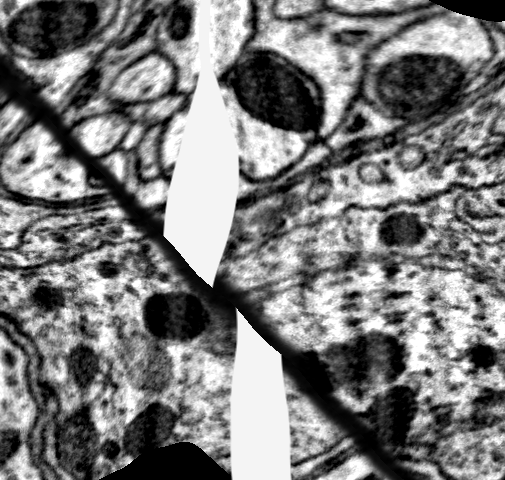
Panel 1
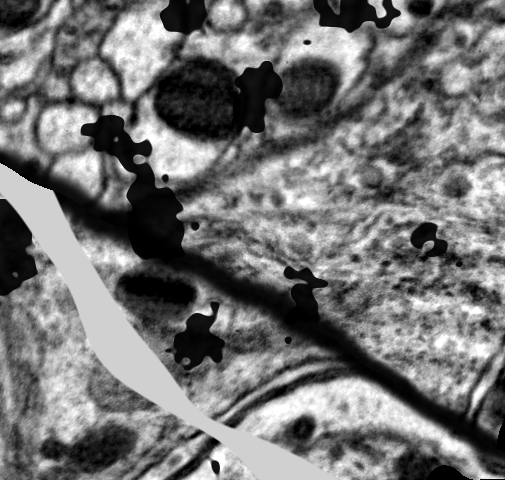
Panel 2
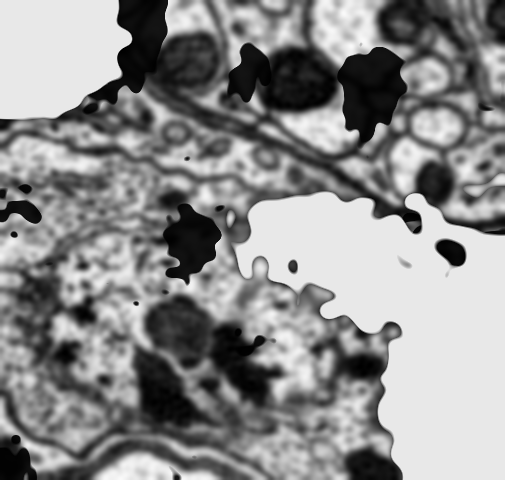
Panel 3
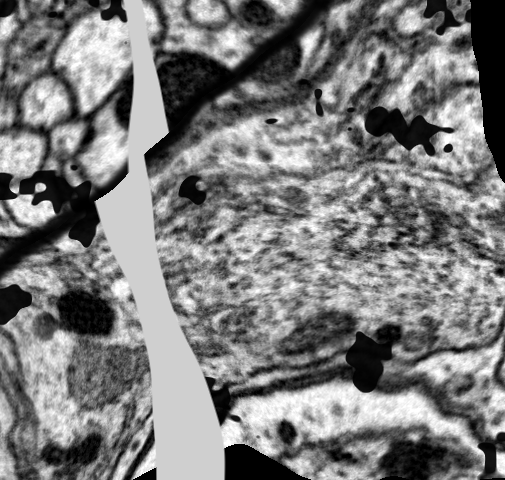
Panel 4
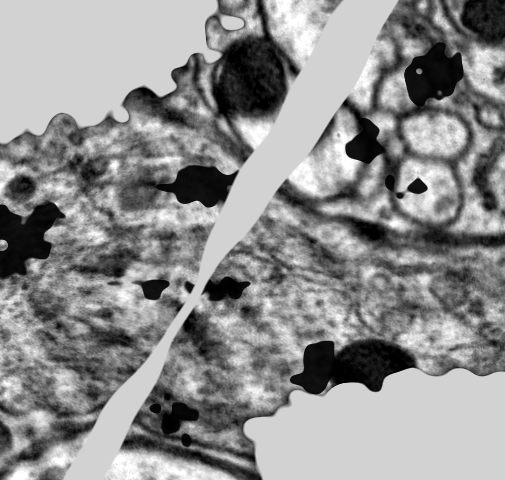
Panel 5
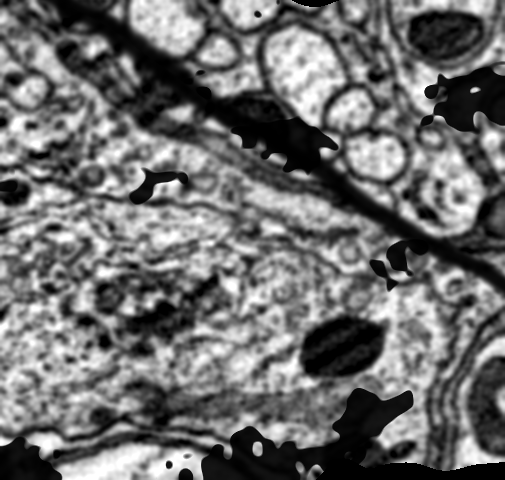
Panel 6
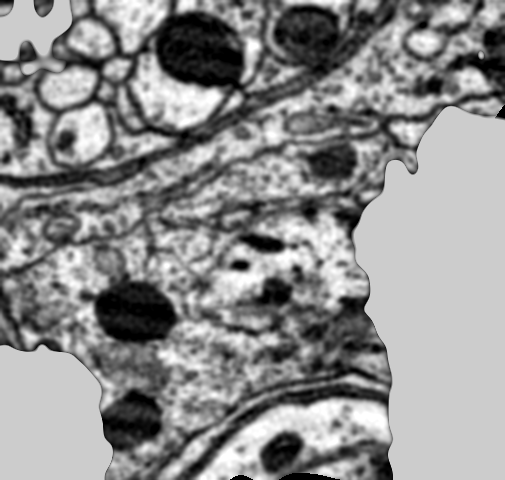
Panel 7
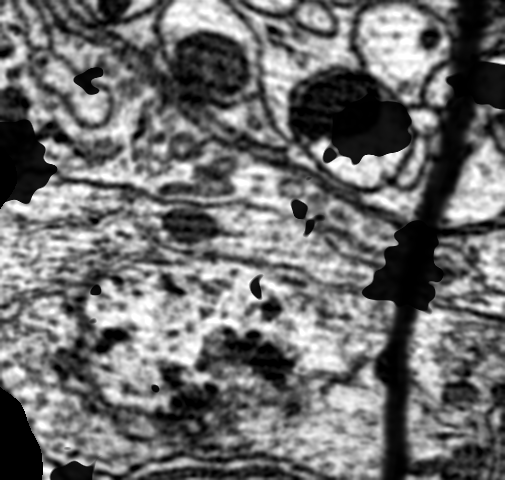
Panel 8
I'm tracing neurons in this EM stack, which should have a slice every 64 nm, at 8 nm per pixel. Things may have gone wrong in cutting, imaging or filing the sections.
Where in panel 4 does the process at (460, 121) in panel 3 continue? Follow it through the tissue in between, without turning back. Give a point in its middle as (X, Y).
(10, 159)

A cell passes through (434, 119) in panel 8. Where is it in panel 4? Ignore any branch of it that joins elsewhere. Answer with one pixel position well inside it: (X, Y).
(65, 140)

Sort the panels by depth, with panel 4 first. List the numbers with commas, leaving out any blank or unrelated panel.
4, 2, 6, 5, 7, 8, 1, 3

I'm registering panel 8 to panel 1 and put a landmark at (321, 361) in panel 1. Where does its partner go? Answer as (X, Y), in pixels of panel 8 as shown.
(267, 345)

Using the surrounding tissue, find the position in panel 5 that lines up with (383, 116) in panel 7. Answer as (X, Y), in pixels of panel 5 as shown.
(87, 159)

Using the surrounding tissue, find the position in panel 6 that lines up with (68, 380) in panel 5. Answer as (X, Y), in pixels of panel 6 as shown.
(79, 404)

